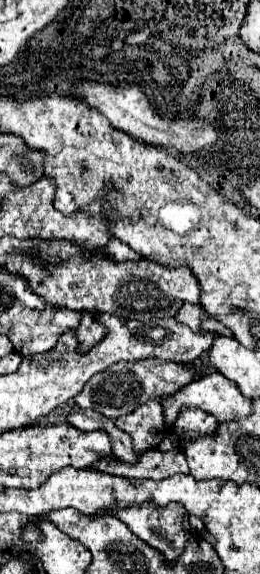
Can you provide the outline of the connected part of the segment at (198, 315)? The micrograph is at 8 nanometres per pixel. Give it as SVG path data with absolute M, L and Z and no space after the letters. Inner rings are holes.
M183 305L181 309L179 309L179 315L175 317L175 319L179 319L181 323L185 323L187 327L191 327L193 331L201 331L201 321L203 321L203 317L209 317L207 313L205 313L205 309L201 307L201 305Z

